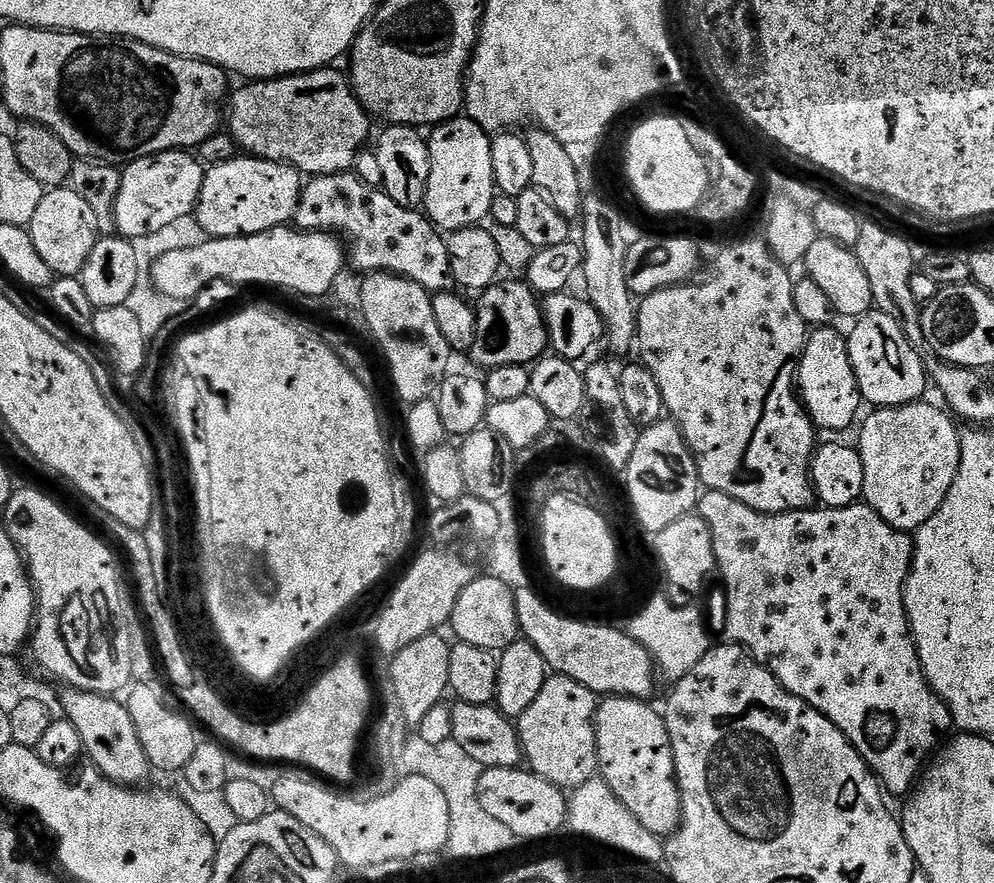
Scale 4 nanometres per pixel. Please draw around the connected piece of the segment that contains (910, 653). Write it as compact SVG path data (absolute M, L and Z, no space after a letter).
M705 491L698 500L698 514L706 522L706 526L710 526L718 576L724 579L724 592L728 595L728 609L724 612L724 632L728 636L725 637L731 643L745 648L786 691L802 698L802 702L806 702L830 722L834 722L834 726L838 726L838 730L842 730L845 738L856 747L856 751L872 769L872 775L880 781L881 788L889 797L904 795L907 797L913 791L914 781L925 767L924 756L931 757L954 728L947 704L928 685L928 679L924 677L922 662L918 658L916 643L908 625L904 605L904 583L908 571L912 569L913 537L890 526L863 502L845 508L816 506L805 508L803 512L766 514L730 498L730 494Z

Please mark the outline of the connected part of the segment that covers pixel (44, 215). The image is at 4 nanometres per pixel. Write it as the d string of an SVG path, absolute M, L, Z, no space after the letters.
M70 186L45 191L27 229L38 255L57 277L79 277L80 271L86 266L86 258L90 258L90 250L94 250L99 230L89 204Z

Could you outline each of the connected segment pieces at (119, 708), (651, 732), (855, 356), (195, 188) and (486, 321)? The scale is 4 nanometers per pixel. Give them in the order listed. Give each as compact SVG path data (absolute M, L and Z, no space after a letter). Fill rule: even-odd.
M79 690L65 691L65 696L61 698L60 704L64 707L63 715L70 722L74 722L74 726L78 726L78 734L82 738L82 746L84 747L84 756L89 760L91 767L96 768L108 780L112 780L115 784L125 786L140 786L145 783L148 772L150 773L150 765L146 758L146 750L142 750L140 739L138 738L138 730L134 730L134 718L130 718L127 707L123 703L120 704L119 699L112 696L99 696L97 692L82 692Z
M610 696L599 701L596 710L596 753L600 763L598 772L603 780L608 783L610 790L614 790L614 794L620 799L622 806L626 806L626 810L630 810L630 814L634 814L634 818L638 818L638 822L642 822L642 826L646 826L648 832L652 832L655 836L661 838L667 838L680 826L680 791L676 785L676 763L670 746L670 734L664 725L663 715L657 709L655 712L650 705L651 703L642 700L633 700L631 696Z
M870 311L855 321L852 333L847 333L848 353L854 366L856 381L860 387L861 397L872 403L873 409L897 408L903 404L915 404L927 388L930 377L926 371L925 361L920 361L921 353L902 334L902 326L886 314Z
M177 150L143 156L123 165L121 185L113 208L116 231L125 240L140 242L143 236L156 236L163 228L193 215L202 190L206 168L191 151Z
M520 278L501 279L485 288L475 301L476 337L470 357L484 370L498 366L531 365L545 355L549 347L548 327L544 325L544 310L537 293ZM504 280L504 281L503 281Z

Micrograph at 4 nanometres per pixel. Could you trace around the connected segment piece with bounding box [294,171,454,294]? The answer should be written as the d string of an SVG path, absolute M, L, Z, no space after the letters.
M351 171L313 176L300 189L294 217L297 229L331 232L346 245L350 268L361 274L388 272L417 283L431 294L453 291L447 239L423 211L403 208L380 188L372 188Z

